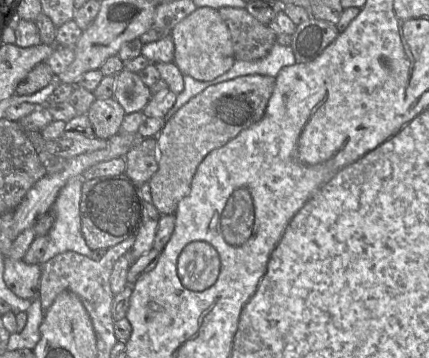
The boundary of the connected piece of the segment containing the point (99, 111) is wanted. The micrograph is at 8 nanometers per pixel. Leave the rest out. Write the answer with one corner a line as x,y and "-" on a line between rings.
114,97
95,99
87,112
95,137
105,140
118,134
125,115
124,109

